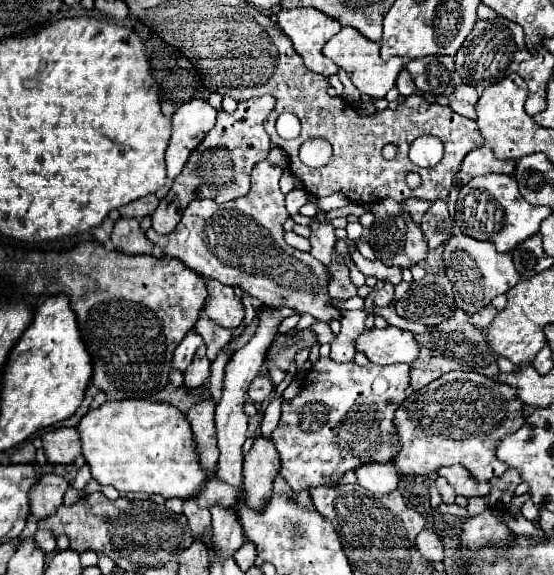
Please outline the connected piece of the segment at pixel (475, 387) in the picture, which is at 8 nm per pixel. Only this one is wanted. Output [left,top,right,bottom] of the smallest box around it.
[393,371,525,481]

